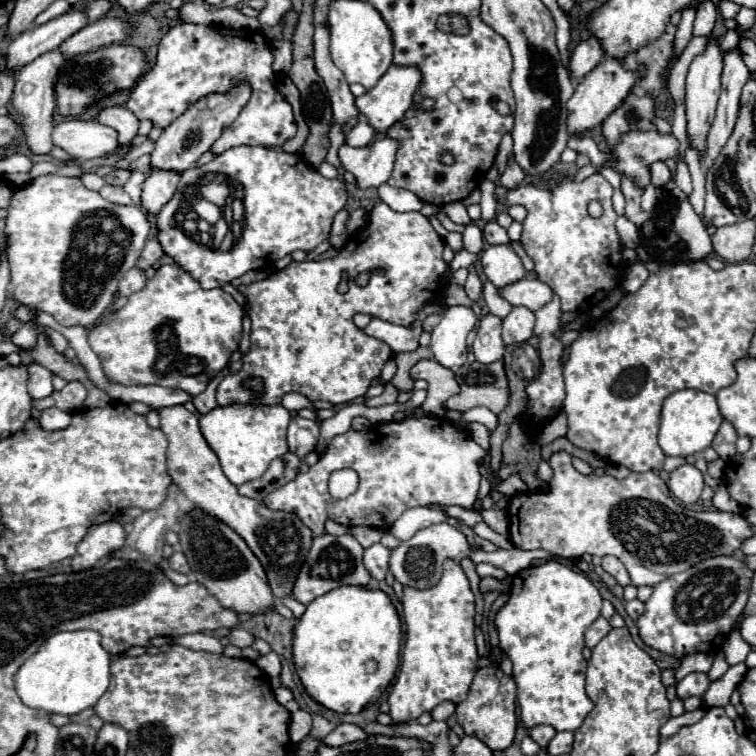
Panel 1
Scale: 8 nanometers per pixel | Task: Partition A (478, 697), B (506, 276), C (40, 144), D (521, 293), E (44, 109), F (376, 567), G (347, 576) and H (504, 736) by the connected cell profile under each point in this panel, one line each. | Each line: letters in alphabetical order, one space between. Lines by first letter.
A H
B
C E
D
F
G

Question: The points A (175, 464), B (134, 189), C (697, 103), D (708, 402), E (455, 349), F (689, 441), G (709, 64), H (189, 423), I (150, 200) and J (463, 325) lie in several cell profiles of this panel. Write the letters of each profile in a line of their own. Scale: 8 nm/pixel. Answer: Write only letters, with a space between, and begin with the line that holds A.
A H
B
C G
D F
E J
I

